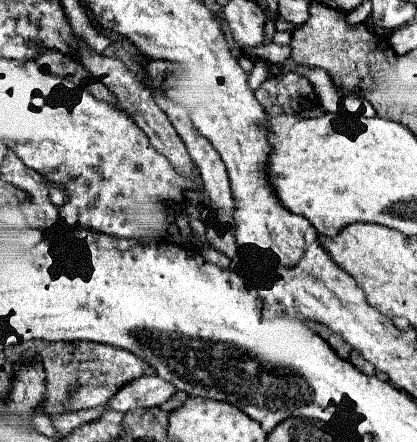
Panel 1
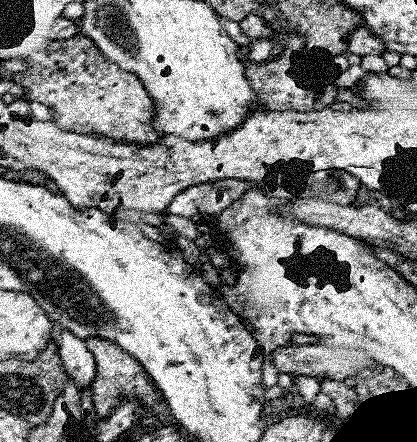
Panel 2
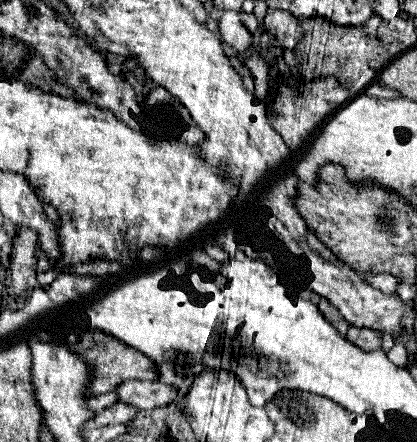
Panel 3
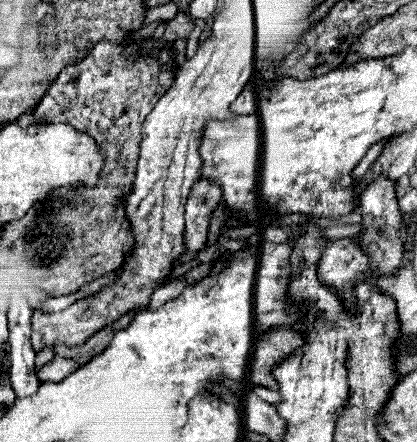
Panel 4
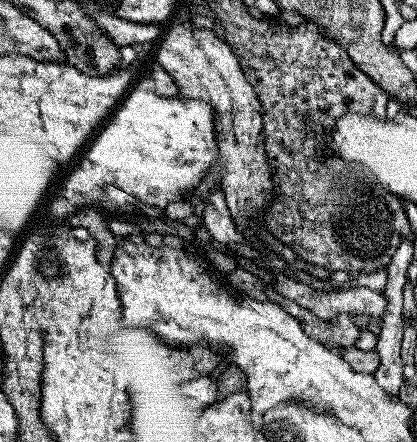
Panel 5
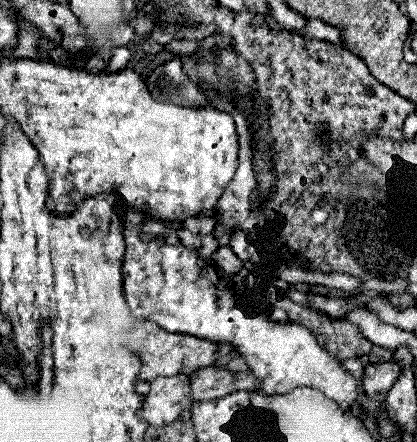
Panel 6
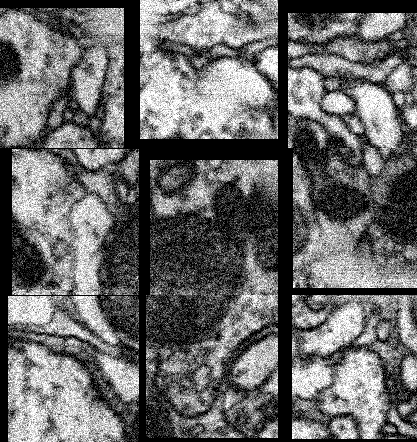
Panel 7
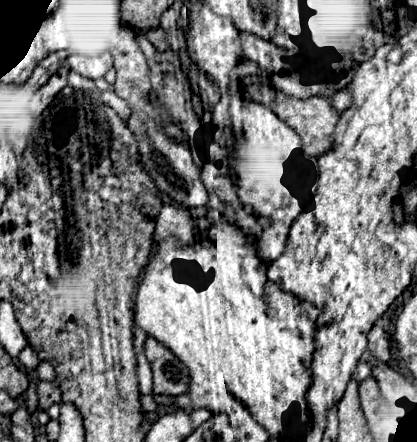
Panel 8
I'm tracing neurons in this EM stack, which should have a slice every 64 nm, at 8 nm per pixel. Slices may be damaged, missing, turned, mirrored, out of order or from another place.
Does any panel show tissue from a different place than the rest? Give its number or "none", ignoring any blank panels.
7

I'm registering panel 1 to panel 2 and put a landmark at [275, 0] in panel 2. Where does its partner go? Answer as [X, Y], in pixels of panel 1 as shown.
[370, 60]

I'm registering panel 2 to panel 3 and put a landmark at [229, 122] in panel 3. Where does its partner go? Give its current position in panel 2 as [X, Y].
[329, 141]

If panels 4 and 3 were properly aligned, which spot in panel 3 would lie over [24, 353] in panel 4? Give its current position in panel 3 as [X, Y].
[402, 326]

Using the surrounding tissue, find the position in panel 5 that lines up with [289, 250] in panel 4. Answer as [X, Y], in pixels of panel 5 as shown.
[107, 252]

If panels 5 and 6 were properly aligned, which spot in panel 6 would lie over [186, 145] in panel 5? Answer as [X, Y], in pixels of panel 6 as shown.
[205, 159]

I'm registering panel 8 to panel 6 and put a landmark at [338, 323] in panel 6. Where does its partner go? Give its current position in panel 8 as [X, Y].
[155, 81]

